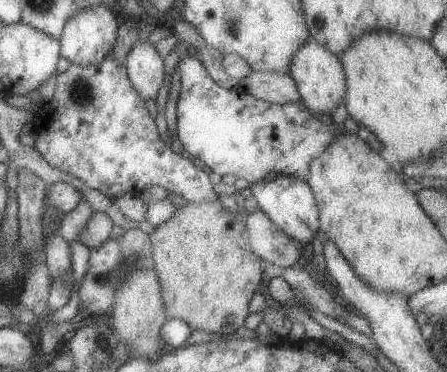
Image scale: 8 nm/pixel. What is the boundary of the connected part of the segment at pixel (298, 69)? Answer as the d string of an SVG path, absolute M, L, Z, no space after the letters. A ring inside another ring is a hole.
M307 38L307 42L301 44L295 50L295 54L291 56L289 76L295 80L297 92L301 96L301 102L305 104L305 108L309 108L317 114L329 114L331 108L335 108L339 100L345 100L347 86L345 86L343 64L331 50L327 50L323 44L315 42L311 38Z

